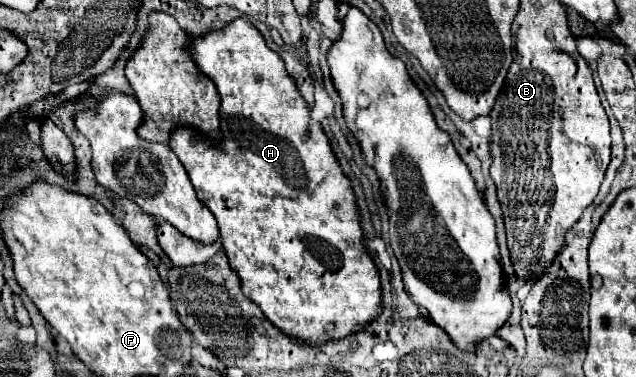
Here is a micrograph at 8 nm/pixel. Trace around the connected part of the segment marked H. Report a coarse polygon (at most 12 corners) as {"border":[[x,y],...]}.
{"border":[[247,17],[189,43],[169,145],[243,293],[325,343],[381,313],[327,135]]}

